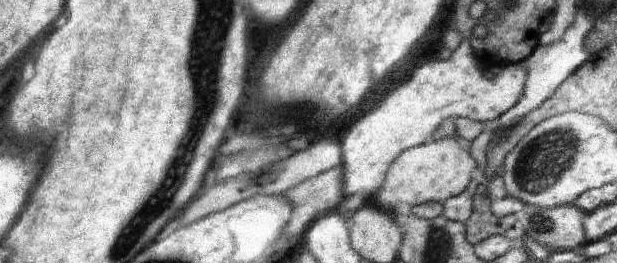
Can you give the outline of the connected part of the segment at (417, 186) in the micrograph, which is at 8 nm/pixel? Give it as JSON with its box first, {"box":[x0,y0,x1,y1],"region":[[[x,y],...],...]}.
{"box":[373,137,478,211],"region":[[[445,137],[409,148],[396,157],[393,165],[389,165],[389,173],[385,173],[385,185],[381,185],[373,205],[387,211],[389,207],[399,207],[401,203],[412,207],[421,203],[443,204],[445,200],[465,193],[476,167],[478,163],[471,154],[469,143],[457,137]]]}

